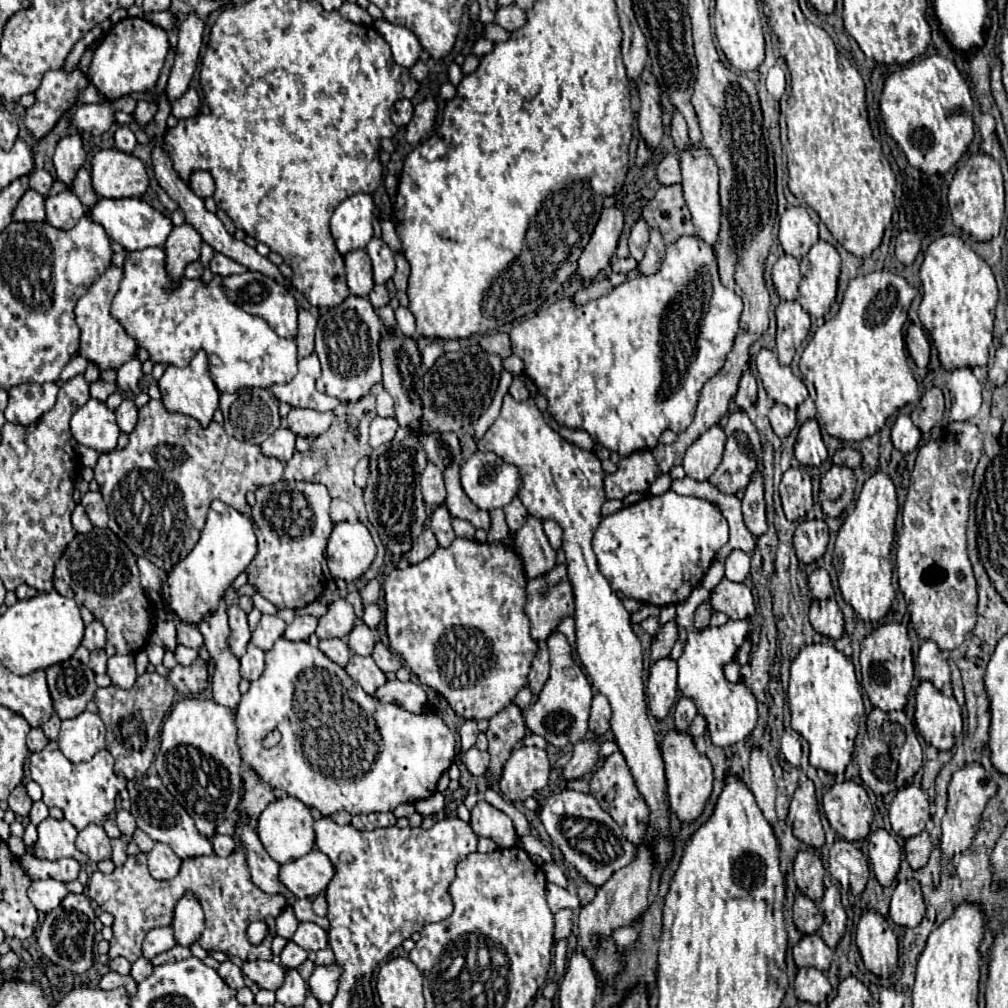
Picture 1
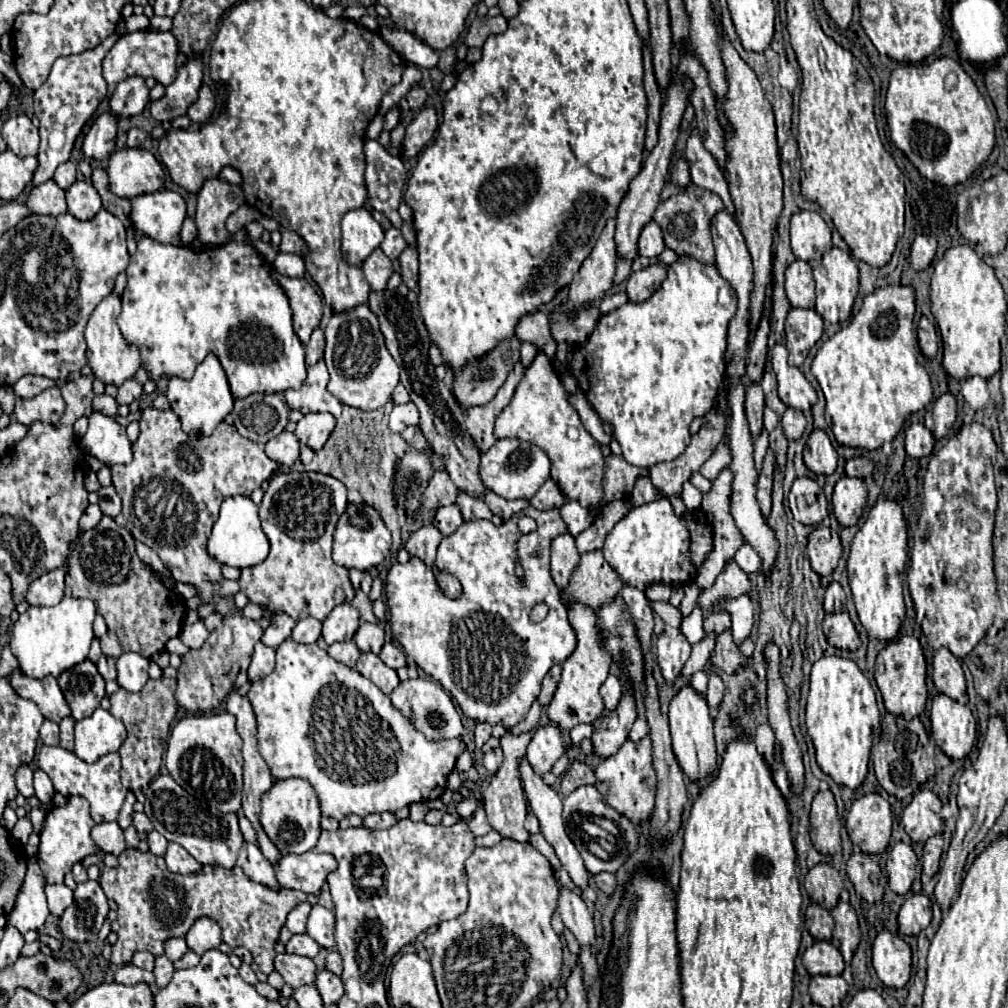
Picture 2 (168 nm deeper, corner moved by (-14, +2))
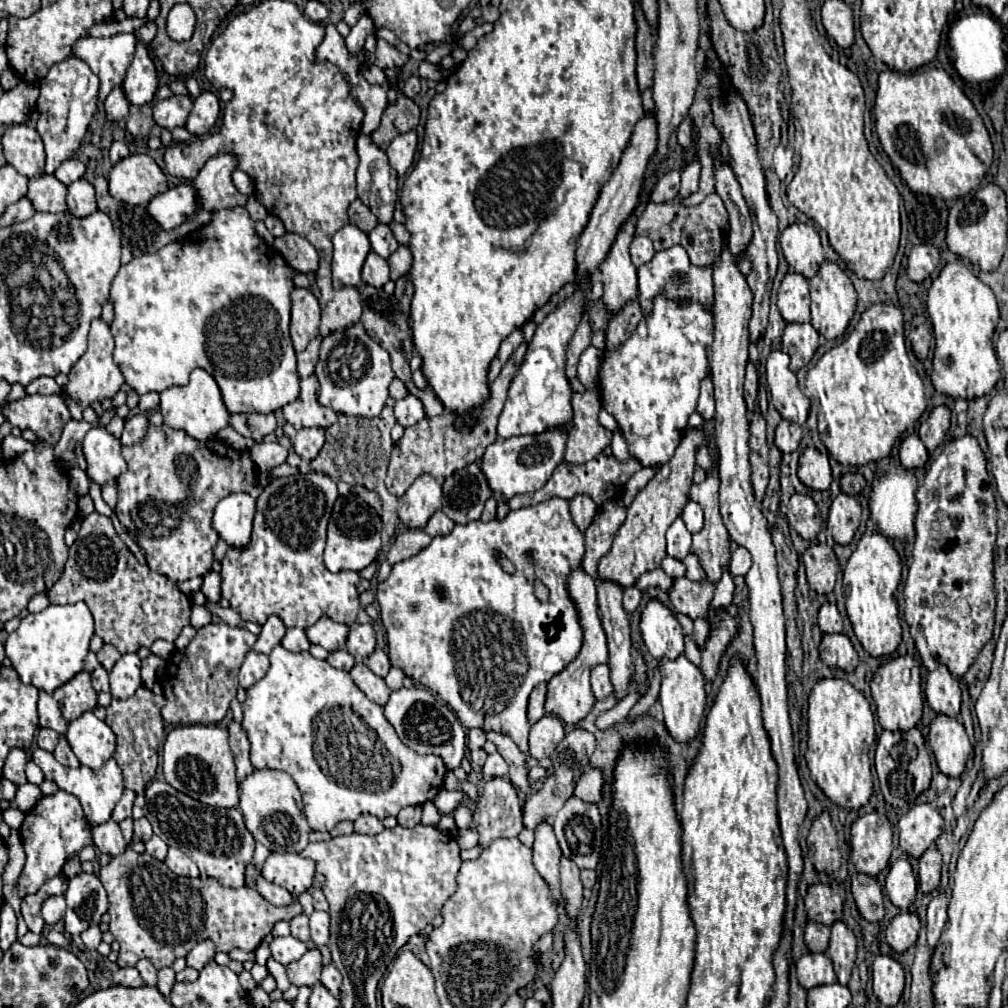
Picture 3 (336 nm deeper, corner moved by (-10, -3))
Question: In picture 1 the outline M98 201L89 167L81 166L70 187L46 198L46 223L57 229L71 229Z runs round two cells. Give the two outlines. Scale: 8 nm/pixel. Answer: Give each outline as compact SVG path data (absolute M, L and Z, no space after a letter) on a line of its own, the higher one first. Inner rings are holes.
M87 165L80 167L69 188L71 188L71 191L79 197L81 203L83 203L86 208L87 213L90 212L92 207L95 206L98 201L100 201L100 198L98 198L98 195L95 194L92 187L91 172Z
M69 187L46 198L46 223L57 229L71 229L85 214L86 208Z

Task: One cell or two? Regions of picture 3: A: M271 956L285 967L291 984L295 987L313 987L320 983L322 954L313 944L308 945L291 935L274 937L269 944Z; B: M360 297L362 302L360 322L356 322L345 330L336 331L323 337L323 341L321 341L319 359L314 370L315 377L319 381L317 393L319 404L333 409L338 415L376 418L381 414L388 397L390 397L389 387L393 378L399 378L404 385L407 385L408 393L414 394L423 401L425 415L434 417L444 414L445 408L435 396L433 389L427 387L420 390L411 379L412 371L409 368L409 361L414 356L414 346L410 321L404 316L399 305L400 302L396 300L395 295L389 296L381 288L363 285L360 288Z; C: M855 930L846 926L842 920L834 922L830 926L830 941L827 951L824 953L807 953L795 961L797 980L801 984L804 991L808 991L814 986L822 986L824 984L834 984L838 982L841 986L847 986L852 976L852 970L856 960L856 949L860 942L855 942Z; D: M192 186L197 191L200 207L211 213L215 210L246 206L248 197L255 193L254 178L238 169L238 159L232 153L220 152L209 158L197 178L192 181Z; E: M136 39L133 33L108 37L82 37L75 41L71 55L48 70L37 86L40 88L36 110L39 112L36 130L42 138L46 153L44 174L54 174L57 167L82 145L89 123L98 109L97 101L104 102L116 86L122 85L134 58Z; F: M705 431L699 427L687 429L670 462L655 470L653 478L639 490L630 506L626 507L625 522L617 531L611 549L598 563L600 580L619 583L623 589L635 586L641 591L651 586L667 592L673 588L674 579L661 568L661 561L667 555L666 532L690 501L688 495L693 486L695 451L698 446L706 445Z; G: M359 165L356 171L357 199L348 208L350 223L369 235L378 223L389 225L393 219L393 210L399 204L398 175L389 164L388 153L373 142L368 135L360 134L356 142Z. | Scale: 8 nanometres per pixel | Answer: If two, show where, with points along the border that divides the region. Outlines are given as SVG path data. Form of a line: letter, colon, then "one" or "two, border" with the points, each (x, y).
A: two, border (310, 945), (306, 952), (298, 959), (284, 966)
B: two, border (360, 320), (362, 328), (388, 354), (391, 369), (396, 377)
C: two, border (823, 953), (830, 960), (837, 981)
D: two, border (238, 169), (232, 175), (232, 181), (236, 188), (247, 197)
E: two, border (70, 57), (73, 56), (80, 59), (98, 78), (98, 100)
F: two, border (660, 567), (647, 570), (634, 585)
G: two, border (358, 196), (370, 209), (378, 222)

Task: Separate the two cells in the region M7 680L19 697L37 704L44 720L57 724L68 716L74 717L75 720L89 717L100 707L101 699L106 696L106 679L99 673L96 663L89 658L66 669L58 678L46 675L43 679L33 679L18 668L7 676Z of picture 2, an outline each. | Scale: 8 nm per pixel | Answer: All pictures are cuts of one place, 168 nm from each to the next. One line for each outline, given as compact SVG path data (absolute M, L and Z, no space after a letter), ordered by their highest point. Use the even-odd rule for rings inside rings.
M89 658L63 671L58 685L75 720L92 715L106 696L106 679Z
M18 668L7 676L7 680L19 697L37 704L44 720L58 724L64 717L71 716L67 700L59 688L58 678L46 675L43 679L33 679Z

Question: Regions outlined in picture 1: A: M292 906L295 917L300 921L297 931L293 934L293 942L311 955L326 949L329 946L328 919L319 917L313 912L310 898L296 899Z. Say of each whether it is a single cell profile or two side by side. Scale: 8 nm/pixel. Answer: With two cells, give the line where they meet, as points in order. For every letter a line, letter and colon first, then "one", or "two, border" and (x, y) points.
A: two, border (300, 922), (302, 920), (316, 922), (326, 931)

